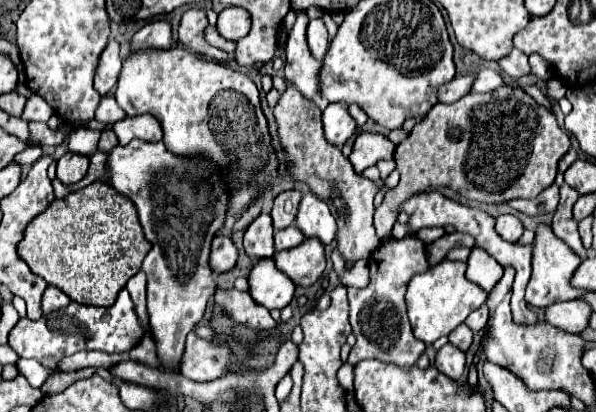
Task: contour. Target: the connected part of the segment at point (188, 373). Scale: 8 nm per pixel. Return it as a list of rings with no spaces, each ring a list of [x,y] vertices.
[[[191,331],[187,335],[183,363],[179,373],[193,381],[211,381],[229,373],[231,349],[227,345],[217,345],[209,339],[201,339]]]

